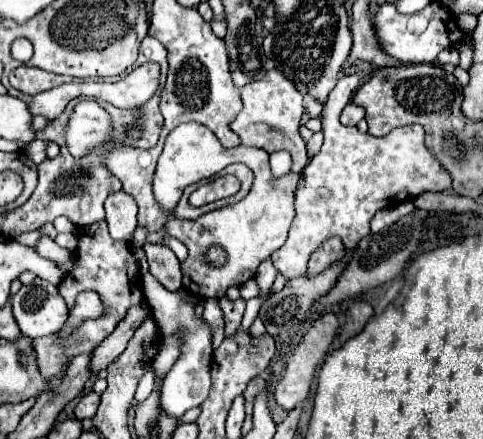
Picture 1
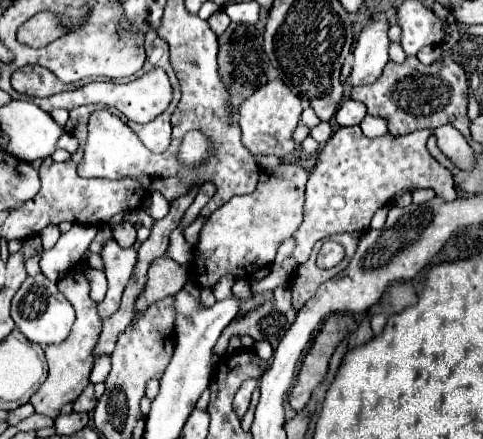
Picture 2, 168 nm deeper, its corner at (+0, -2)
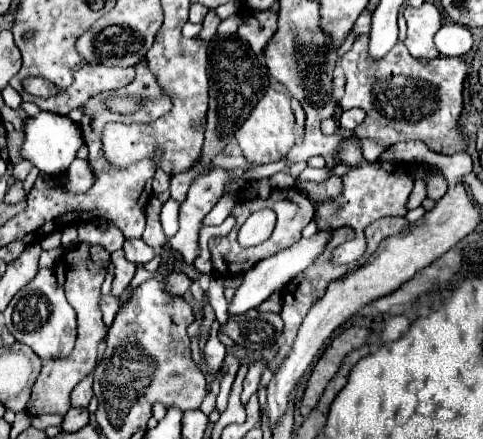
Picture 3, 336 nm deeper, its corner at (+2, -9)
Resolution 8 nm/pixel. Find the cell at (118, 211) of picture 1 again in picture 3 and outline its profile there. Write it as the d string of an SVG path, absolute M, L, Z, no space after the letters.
M125 240L123 250L125 250L125 258L129 262L135 262L137 266L149 262L155 256L155 250L149 248L143 240Z

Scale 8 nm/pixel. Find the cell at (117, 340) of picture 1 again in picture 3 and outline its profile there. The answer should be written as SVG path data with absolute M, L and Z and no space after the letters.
M175 270L169 272L161 282L163 282L163 290L167 290L173 296L183 296L191 286L191 280L183 272L175 272Z

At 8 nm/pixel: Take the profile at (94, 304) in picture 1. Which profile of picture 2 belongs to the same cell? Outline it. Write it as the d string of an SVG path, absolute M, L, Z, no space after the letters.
M75 265L61 281L57 283L59 291L71 301L71 305L77 311L77 321L69 333L69 337L59 345L47 345L45 347L45 359L49 367L49 377L39 387L37 395L29 401L37 413L47 417L57 417L61 413L61 407L75 401L77 395L89 385L89 373L93 369L93 349L97 345L97 339L101 335L101 319L97 315L97 303L89 297L89 281L85 277L85 271L81 265Z

